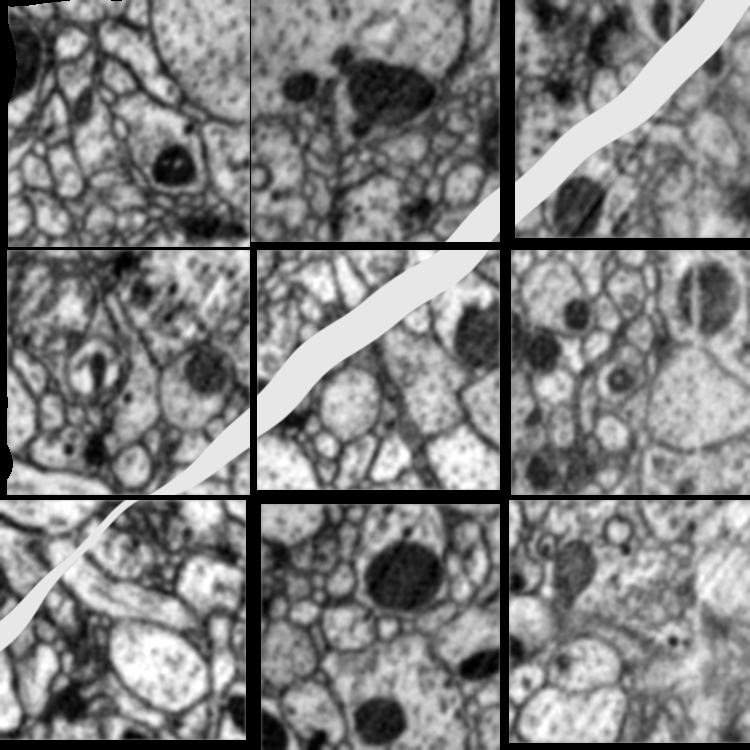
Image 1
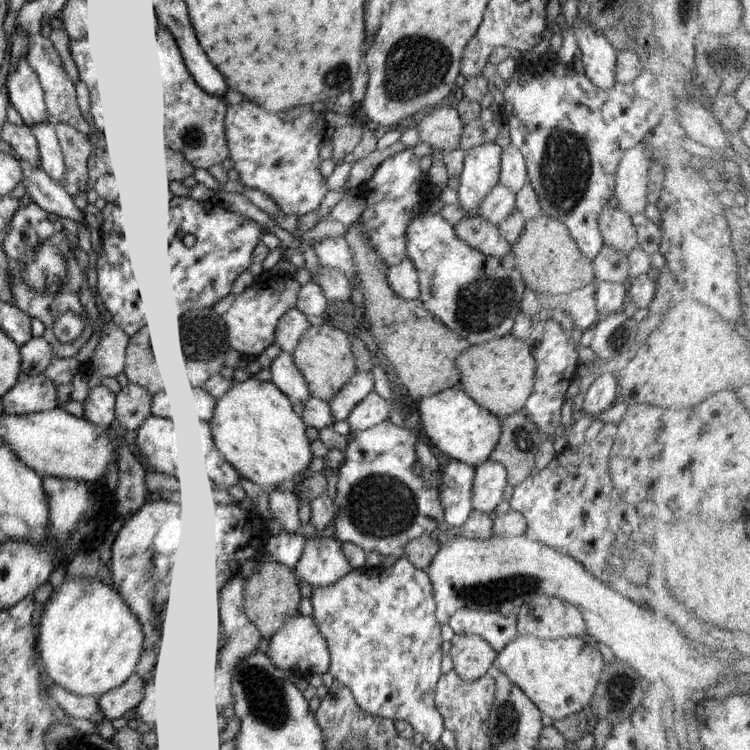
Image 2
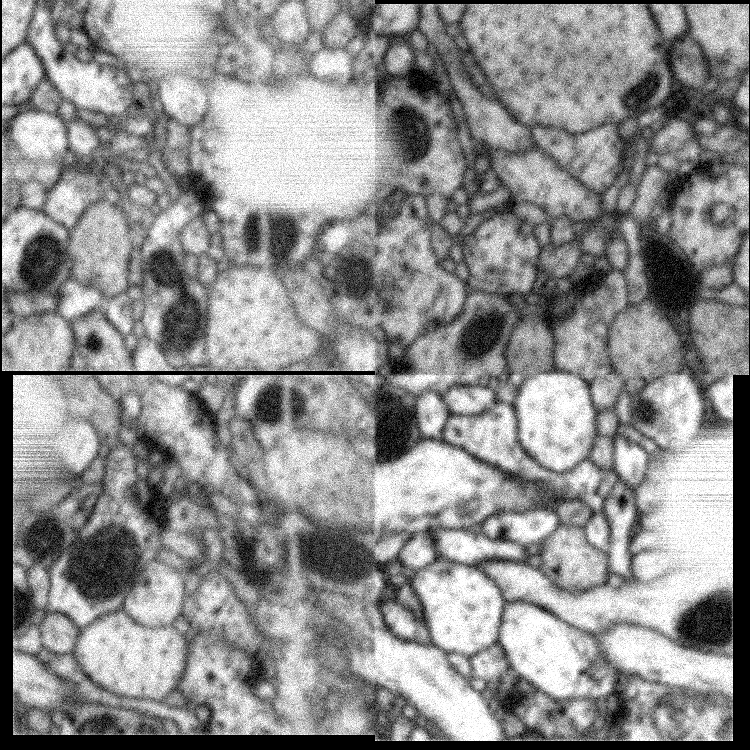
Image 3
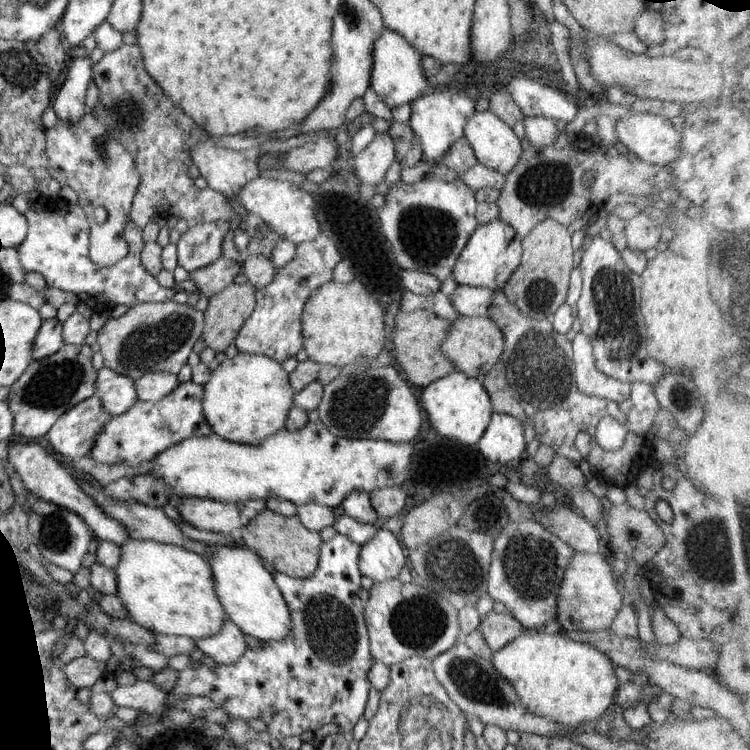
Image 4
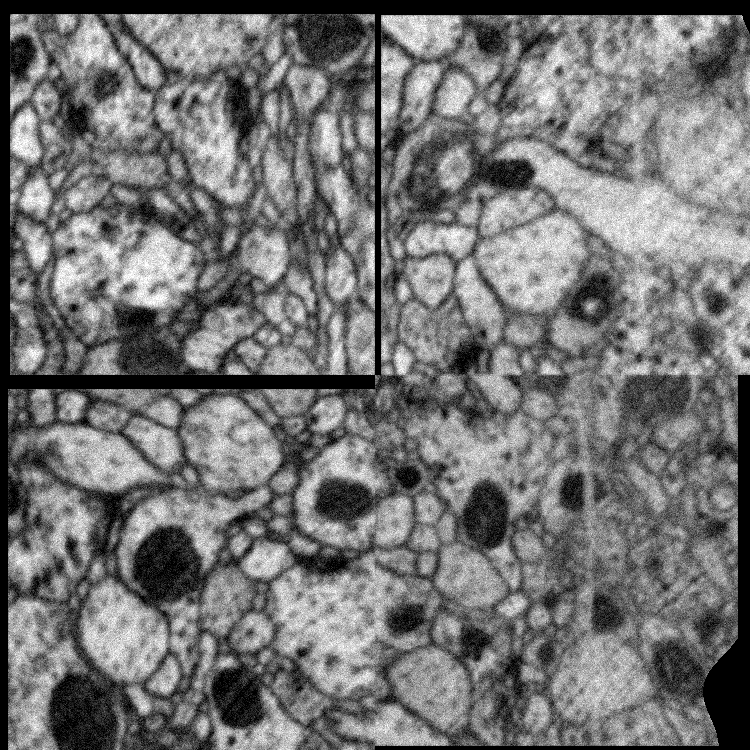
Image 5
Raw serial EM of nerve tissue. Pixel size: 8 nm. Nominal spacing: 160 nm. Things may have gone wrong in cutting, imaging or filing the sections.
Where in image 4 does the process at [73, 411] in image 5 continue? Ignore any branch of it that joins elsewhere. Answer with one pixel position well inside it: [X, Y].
[118, 393]

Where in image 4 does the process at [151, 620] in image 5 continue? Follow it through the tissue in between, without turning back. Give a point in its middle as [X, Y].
[167, 586]

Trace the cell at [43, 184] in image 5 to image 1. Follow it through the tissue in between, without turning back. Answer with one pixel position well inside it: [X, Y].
[69, 184]

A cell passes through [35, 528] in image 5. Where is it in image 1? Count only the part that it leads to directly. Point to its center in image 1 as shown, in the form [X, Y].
[122, 555]

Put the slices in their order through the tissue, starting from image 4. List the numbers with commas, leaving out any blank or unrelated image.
4, 3, 1, 2, 5

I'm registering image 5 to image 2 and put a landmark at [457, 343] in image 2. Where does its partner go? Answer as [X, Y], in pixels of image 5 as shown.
[376, 649]

